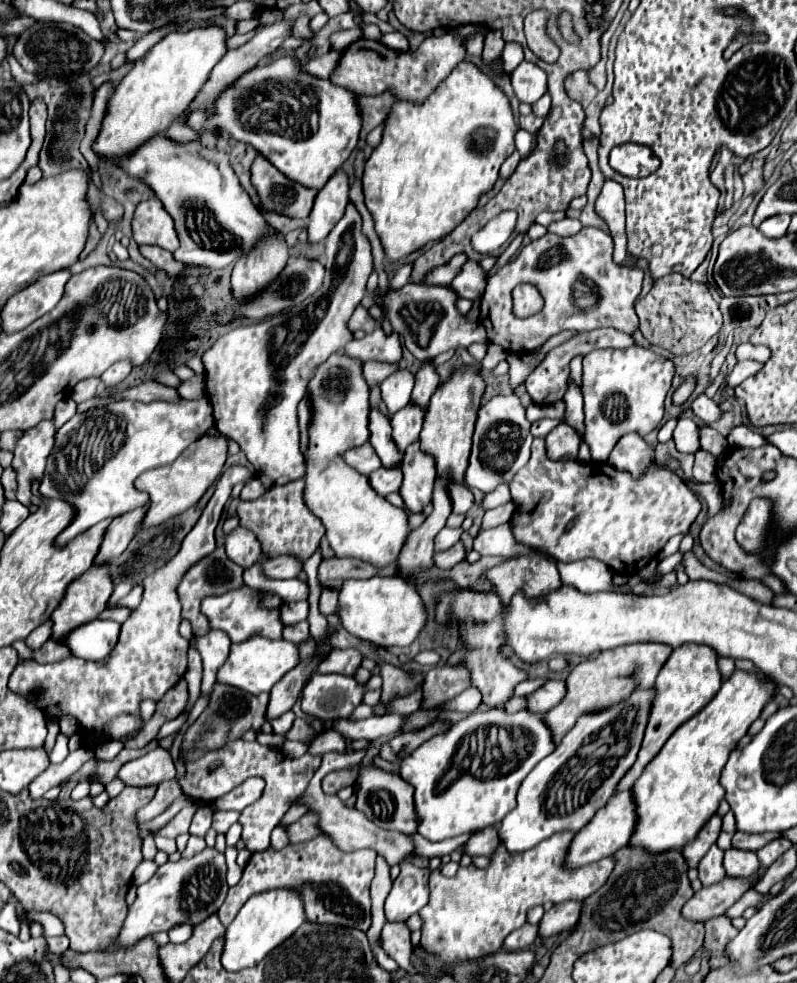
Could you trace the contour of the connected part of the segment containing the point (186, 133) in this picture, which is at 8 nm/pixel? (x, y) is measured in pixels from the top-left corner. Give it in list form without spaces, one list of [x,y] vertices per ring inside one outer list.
[[[173,121],[165,133],[167,133],[167,137],[171,137],[175,141],[193,141],[199,137],[199,135],[191,133],[191,129],[187,129],[187,125],[179,125],[179,121]]]

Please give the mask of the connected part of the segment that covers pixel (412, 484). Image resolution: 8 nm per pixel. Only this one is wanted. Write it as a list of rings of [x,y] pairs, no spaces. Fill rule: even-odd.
[[[415,441],[403,457],[403,485],[401,485],[401,497],[405,501],[407,511],[421,513],[425,505],[431,503],[431,489],[435,483],[435,459],[433,455],[421,451],[419,441]]]

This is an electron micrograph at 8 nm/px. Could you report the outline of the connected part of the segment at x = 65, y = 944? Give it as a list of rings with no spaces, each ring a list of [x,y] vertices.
[[[65,935],[46,938],[48,949],[55,954],[62,954],[69,948],[69,939]]]

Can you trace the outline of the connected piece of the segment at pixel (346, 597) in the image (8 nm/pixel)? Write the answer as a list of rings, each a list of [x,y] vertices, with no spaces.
[[[371,577],[345,581],[339,591],[339,611],[341,625],[363,641],[377,647],[409,647],[425,627],[427,609],[415,587],[411,587],[401,577]]]

